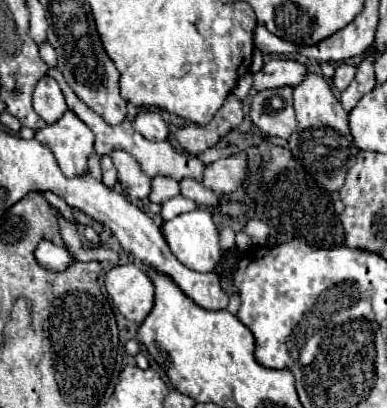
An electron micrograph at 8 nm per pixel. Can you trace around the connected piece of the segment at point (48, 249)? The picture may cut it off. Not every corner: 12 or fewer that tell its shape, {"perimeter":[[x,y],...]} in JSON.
{"perimeter":[[42,240],[36,262],[50,272],[64,272],[76,262],[66,244]]}

